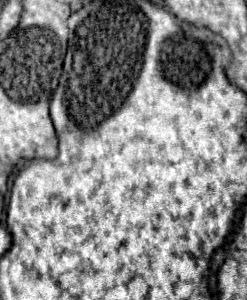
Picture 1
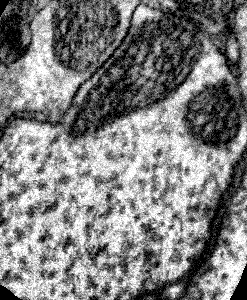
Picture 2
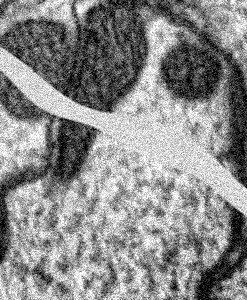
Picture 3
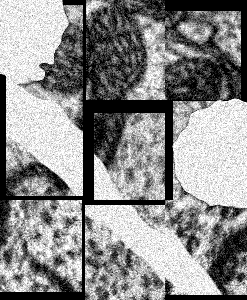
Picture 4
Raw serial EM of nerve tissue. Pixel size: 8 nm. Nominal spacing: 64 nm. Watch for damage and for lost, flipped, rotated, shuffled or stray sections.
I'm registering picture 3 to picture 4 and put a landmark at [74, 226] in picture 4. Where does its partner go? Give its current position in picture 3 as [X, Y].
[78, 234]

